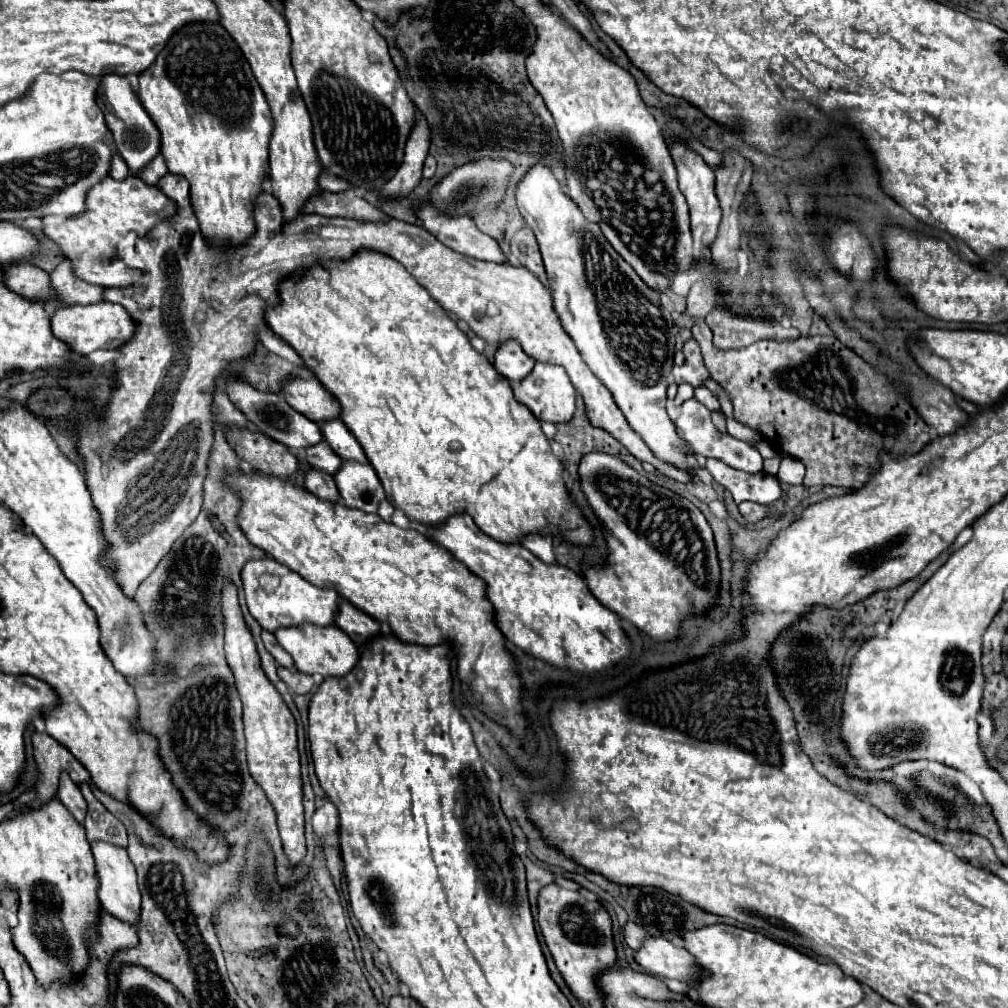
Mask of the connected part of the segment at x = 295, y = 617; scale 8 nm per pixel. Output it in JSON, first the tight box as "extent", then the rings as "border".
{"extent":[242,557,338,633],"border":[[[272,557],[246,563],[242,569],[242,583],[246,593],[246,605],[252,617],[262,625],[262,629],[270,633],[280,627],[292,627],[302,623],[328,627],[336,621],[338,593],[334,589],[320,589],[308,583],[302,575],[290,571],[290,567],[274,561]]]}

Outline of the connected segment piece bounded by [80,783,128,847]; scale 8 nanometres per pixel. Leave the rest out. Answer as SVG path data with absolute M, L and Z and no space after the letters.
M88 783L80 785L84 799L88 801L88 815L84 821L86 827L86 835L88 841L106 841L110 845L116 847L126 847L128 845L128 835L126 835L126 827L122 825L122 821L118 821L90 791Z

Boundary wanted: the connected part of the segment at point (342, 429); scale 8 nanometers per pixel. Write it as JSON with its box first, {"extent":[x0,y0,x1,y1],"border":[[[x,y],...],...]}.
{"extent":[322,419,368,463],"border":[[[334,419],[328,421],[322,427],[322,435],[324,441],[334,449],[334,453],[338,453],[344,461],[358,461],[358,463],[368,463],[364,449],[360,447],[360,443],[356,441],[356,437],[350,433],[350,429],[344,425],[342,419]]]}

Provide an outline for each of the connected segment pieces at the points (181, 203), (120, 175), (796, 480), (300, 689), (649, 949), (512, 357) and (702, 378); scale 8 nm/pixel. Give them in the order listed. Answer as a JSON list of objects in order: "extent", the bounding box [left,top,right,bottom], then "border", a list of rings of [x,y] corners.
[{"extent":[156,173,190,211],"border":[[[168,173],[166,177],[162,177],[162,181],[158,181],[156,187],[162,193],[166,193],[172,201],[176,201],[178,207],[180,207],[180,211],[190,209],[190,193],[188,193],[188,183],[186,183],[184,177]]]},{"extent":[110,153,128,181],"border":[[[116,153],[116,155],[114,155],[114,159],[112,159],[110,175],[112,175],[114,179],[118,179],[118,181],[122,181],[122,179],[126,179],[126,177],[128,177],[128,167],[126,167],[126,163],[122,161],[122,157],[120,157],[118,153]]]},{"extent":[776,457,804,485],"border":[[[784,457],[782,465],[780,465],[780,471],[778,471],[776,477],[782,483],[788,483],[788,485],[802,485],[804,465],[798,459],[794,459],[794,457]]]},{"extent":[278,667,314,695],"border":[[[278,667],[278,677],[288,685],[292,695],[308,695],[314,691],[314,679],[306,673],[292,673],[284,667]]]},{"extent":[634,937,710,985],"border":[[[648,937],[634,957],[648,973],[664,979],[678,979],[686,985],[698,985],[710,977],[710,973],[694,961],[694,955],[664,937]]]},{"extent":[494,341,534,381],"border":[[[506,341],[498,347],[494,357],[494,367],[500,375],[504,375],[508,381],[522,381],[526,375],[530,375],[530,369],[534,367],[534,359],[528,357],[522,347],[516,341]]]},{"extent":[672,337,710,387],"border":[[[690,337],[684,347],[684,357],[686,357],[686,363],[682,367],[674,367],[672,369],[672,375],[674,375],[674,381],[680,385],[680,383],[690,383],[692,387],[700,387],[704,385],[706,381],[710,381],[710,371],[706,369],[706,363],[702,361],[702,353],[698,349],[698,343]]]}]

